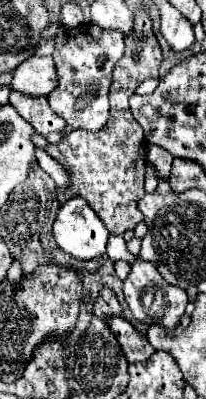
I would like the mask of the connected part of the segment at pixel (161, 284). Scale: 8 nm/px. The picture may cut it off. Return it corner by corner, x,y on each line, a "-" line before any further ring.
136,257
136,261
130,263
130,275
124,279
124,297
136,321
146,325
160,323
166,329
174,329
178,325
180,317
184,315
184,307
188,303
186,291
170,285
158,273
158,269
154,269
154,265
150,265
148,261
142,261
142,257

